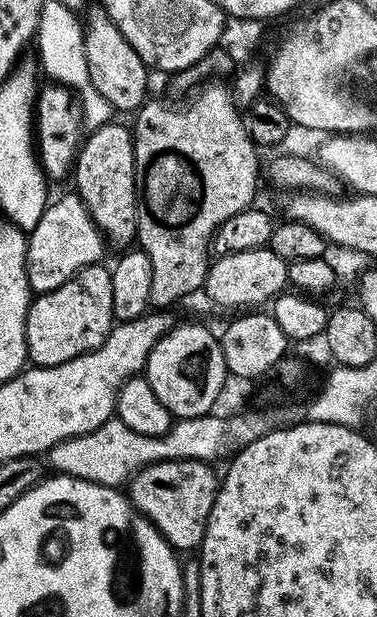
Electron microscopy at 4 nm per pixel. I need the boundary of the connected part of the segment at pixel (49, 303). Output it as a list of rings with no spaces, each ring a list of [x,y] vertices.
[[[103,263],[86,266],[72,280],[67,280],[58,290],[39,293],[28,308],[28,358],[33,365],[41,368],[58,366],[62,362],[70,362],[70,358],[78,358],[83,352],[94,350],[106,342],[112,333],[114,317],[114,294],[110,287],[112,273]]]

